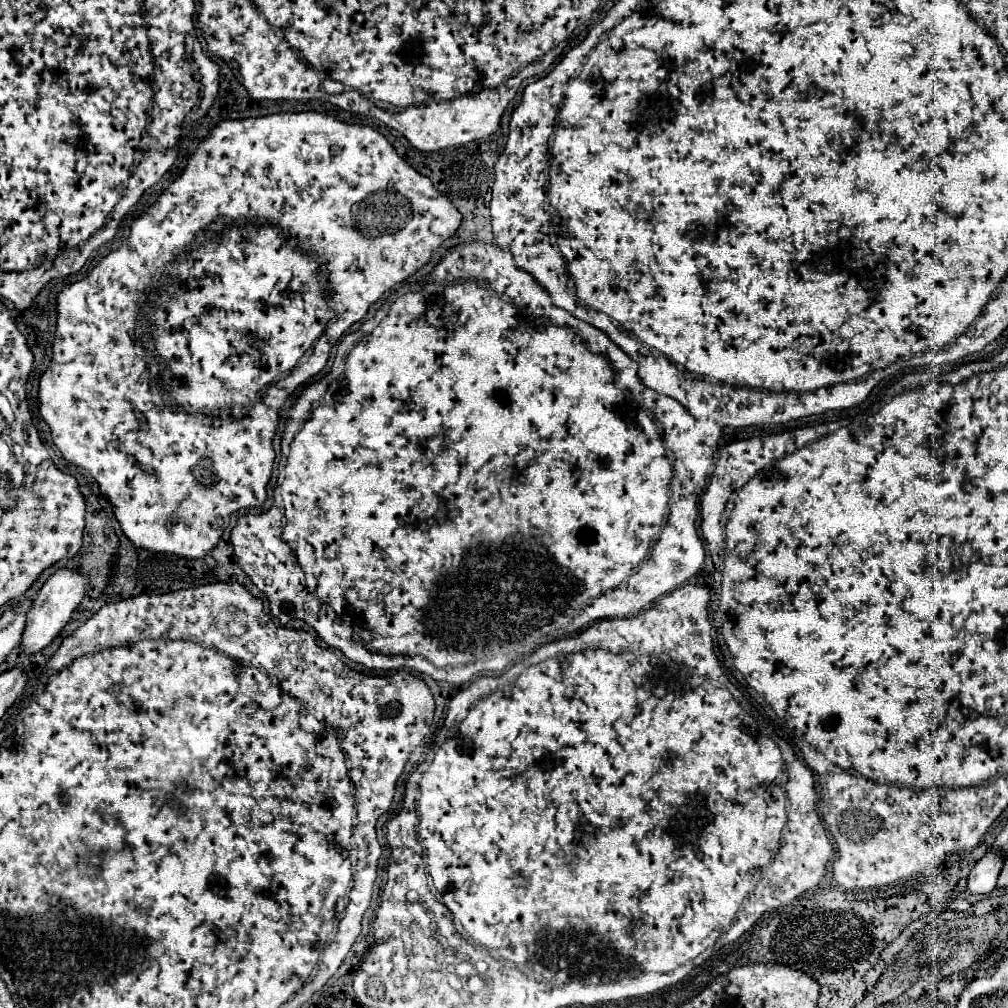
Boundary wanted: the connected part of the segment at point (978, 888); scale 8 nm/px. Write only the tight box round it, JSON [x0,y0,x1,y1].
[968,848,1004,894]

